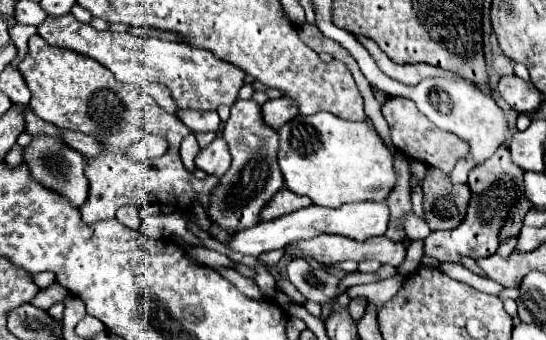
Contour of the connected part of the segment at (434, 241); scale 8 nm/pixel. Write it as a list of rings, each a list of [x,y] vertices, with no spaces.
[[[505,147],[495,151],[495,155],[487,159],[487,163],[481,163],[479,167],[471,169],[469,187],[473,197],[463,223],[451,231],[433,231],[425,239],[425,255],[437,257],[441,263],[443,261],[459,263],[461,257],[483,259],[497,253],[499,227],[505,223],[509,207],[523,197],[523,183],[519,183],[519,179],[523,179],[523,171],[515,167],[515,163],[511,163],[509,149]]]

